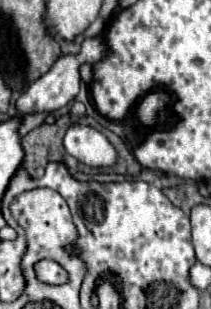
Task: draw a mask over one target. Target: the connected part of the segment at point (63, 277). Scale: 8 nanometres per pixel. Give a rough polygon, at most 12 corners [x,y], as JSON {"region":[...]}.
{"region":[[54,260],[34,264],[42,284],[58,286],[68,280]]}

